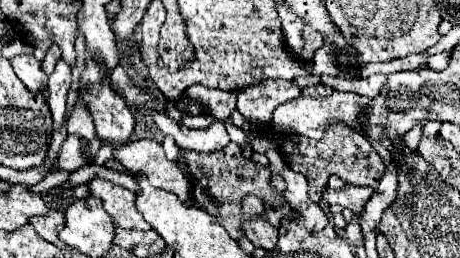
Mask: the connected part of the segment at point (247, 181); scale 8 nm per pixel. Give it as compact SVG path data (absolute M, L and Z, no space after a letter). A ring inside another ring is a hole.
M230 141L224 149L214 153L198 153L198 151L184 151L184 149L180 149L180 153L186 157L188 169L192 175L192 193L196 195L192 201L194 207L200 207L200 209L224 207L222 201L238 201L238 207L240 207L242 197L248 193L254 193L254 195L270 195L270 209L266 209L266 219L270 219L274 227L280 227L286 213L290 213L290 207L284 201L282 193L272 191L270 187L272 173L268 173L268 167L254 161L244 161L242 147L238 143Z

